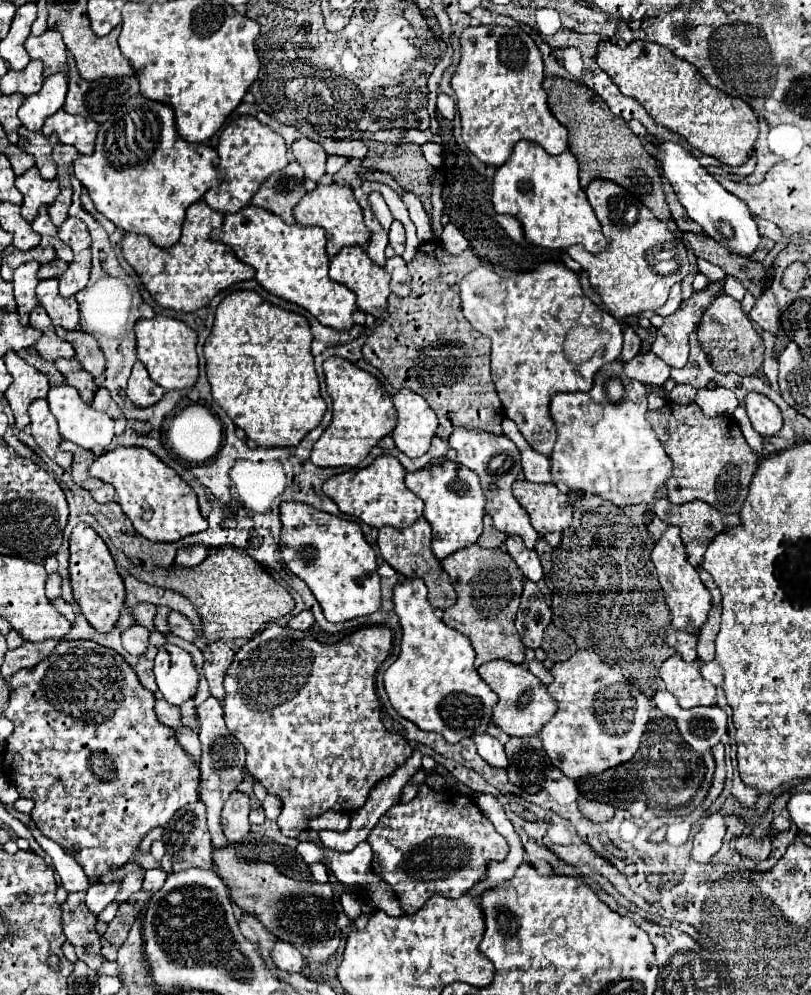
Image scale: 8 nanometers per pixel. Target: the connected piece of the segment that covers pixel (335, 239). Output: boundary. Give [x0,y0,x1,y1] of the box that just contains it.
[293,182,371,258]

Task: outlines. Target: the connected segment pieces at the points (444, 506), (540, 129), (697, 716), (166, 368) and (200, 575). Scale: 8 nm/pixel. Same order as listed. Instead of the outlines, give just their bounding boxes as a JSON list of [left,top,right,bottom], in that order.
[[405,462,483,560],[451,26,569,166],[653,690,727,752],[135,316,199,390],[131,546,295,642]]

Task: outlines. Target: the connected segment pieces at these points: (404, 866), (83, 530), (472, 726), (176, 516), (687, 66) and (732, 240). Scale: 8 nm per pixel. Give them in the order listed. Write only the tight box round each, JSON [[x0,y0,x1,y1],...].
[[367,784,509,914],[69,522,125,632],[385,578,497,744],[89,446,205,542],[597,40,759,166],[655,142,761,258]]

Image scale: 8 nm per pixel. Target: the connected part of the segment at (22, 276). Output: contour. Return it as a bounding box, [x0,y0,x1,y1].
[13,260,41,326]

